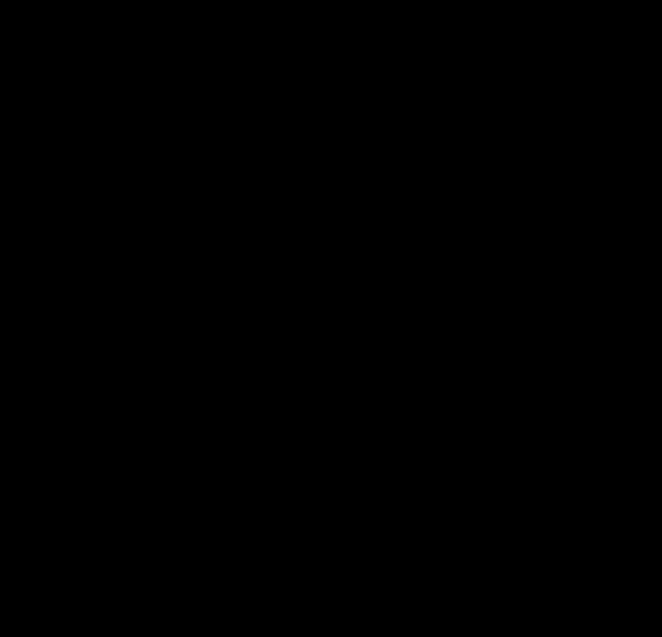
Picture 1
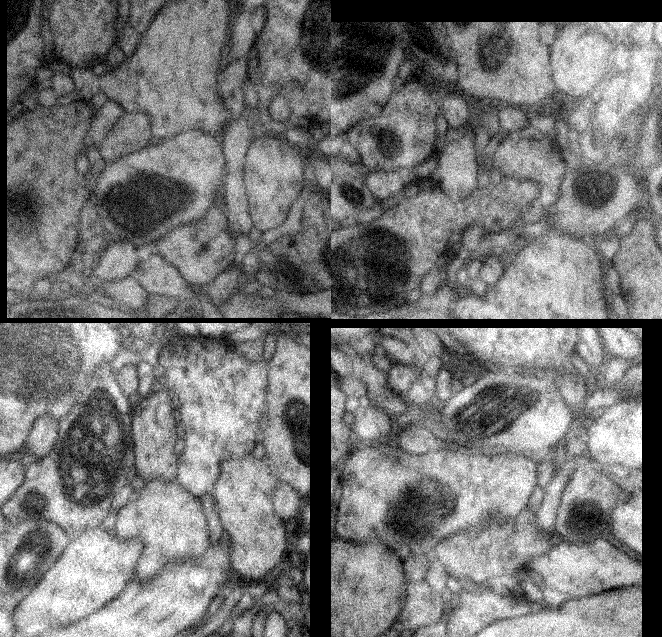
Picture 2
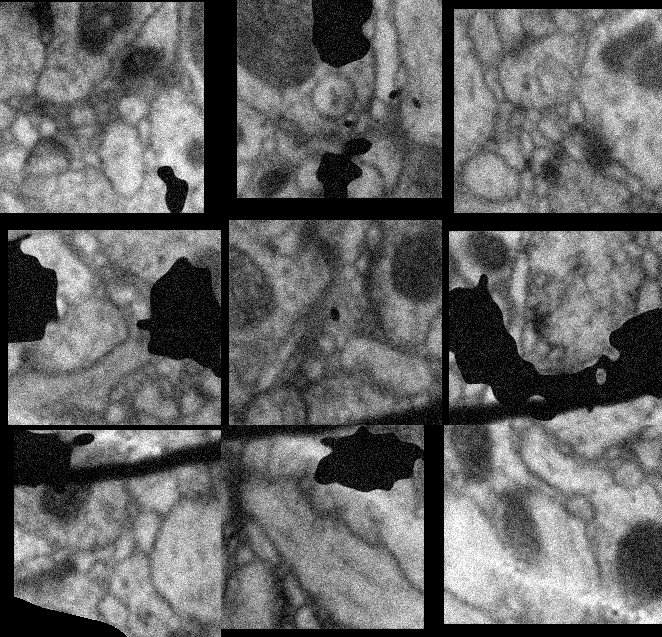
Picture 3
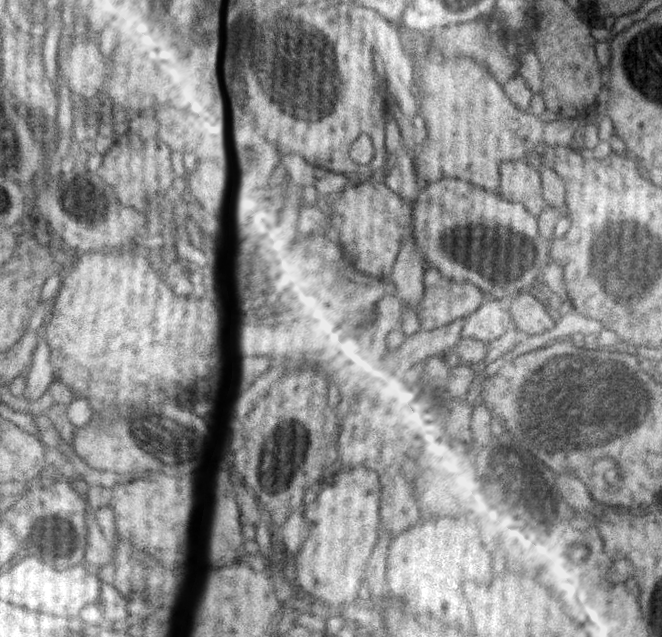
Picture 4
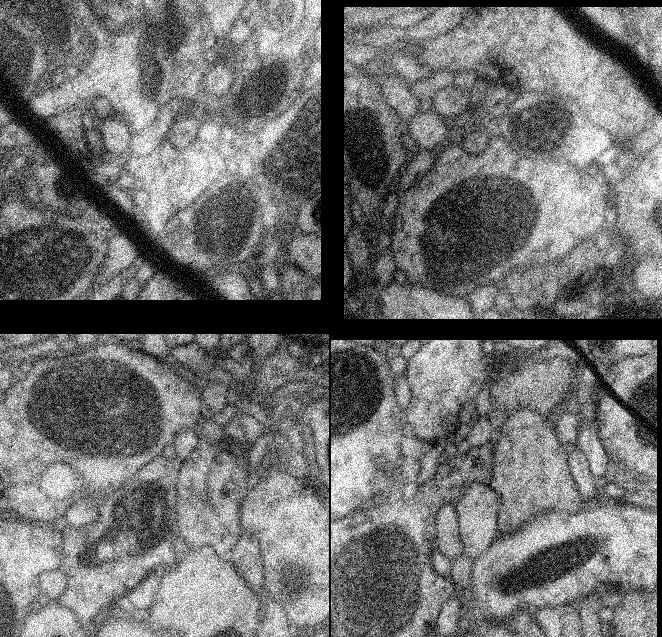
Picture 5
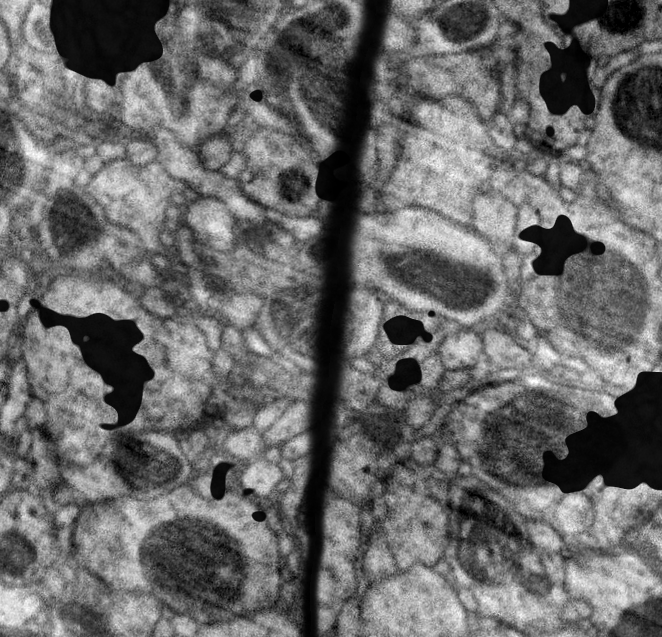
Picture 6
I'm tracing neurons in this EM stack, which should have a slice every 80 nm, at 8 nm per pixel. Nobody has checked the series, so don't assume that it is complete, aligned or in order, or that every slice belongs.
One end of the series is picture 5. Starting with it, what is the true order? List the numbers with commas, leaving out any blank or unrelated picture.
5, 6, 4, 2, 3

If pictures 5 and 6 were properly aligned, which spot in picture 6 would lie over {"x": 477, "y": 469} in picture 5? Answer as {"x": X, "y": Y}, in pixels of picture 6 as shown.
{"x": 495, "y": 175}

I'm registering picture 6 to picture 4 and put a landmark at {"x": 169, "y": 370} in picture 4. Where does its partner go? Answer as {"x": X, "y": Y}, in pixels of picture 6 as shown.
{"x": 155, "y": 392}

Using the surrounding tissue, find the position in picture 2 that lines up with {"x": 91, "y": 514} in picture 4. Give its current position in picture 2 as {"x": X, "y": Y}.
{"x": 552, "y": 497}

